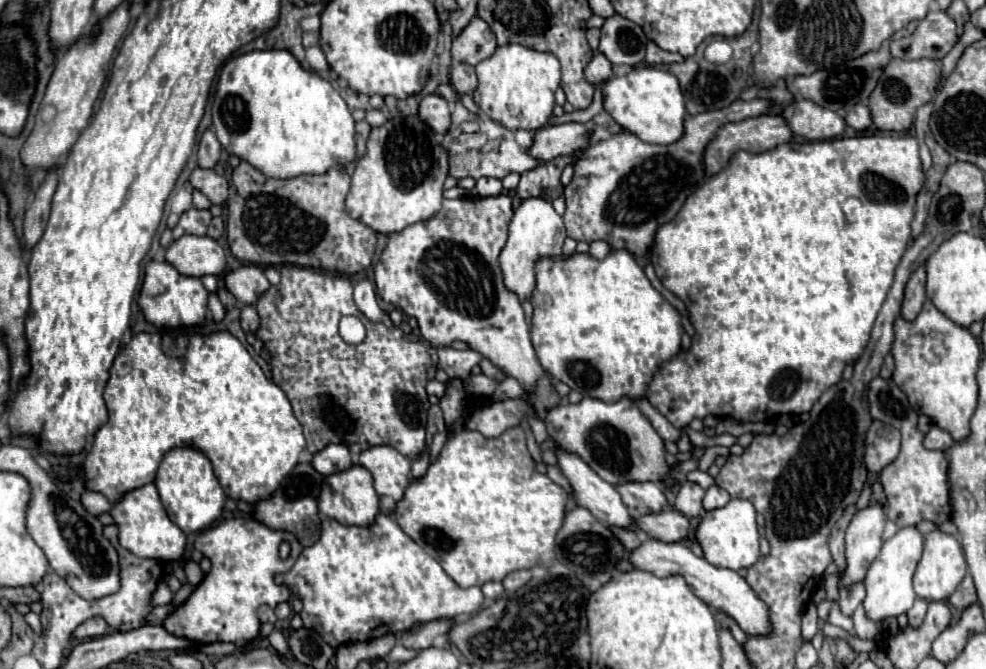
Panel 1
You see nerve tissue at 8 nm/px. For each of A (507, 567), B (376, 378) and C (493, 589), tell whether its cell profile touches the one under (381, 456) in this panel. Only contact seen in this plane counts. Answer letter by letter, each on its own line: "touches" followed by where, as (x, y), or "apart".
A: touches (404, 491)
B: touches (387, 445)
C: apart

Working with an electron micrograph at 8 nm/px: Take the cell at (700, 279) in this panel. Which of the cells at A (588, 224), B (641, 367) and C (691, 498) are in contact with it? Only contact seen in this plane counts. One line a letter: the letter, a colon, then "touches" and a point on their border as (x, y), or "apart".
A: touches (675, 215)
B: touches (658, 370)
C: apart

